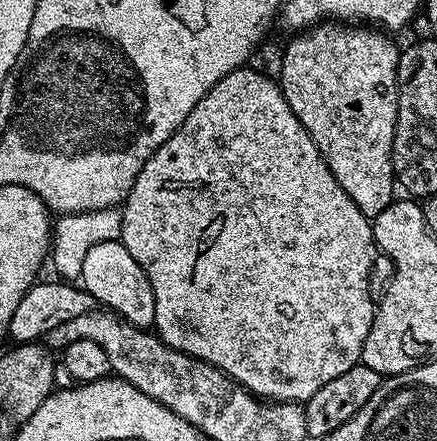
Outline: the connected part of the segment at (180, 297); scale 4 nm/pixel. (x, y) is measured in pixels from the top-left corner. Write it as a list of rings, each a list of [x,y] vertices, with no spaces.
[[[250,67],[232,70],[223,80],[216,82],[216,86],[212,86],[212,90],[208,90],[196,106],[192,106],[192,114],[184,118],[172,138],[168,138],[168,142],[164,142],[164,146],[160,146],[160,150],[144,162],[121,205],[120,241],[143,267],[152,284],[156,304],[153,331],[163,344],[208,362],[237,380],[253,396],[275,402],[305,402],[316,394],[316,390],[320,390],[320,386],[324,386],[324,382],[340,378],[340,374],[352,370],[352,366],[361,361],[364,338],[368,338],[368,330],[372,330],[376,307],[375,297],[370,297],[370,271],[374,268],[376,257],[374,226],[371,217],[363,214],[360,206],[348,198],[344,186],[336,182],[316,142],[312,142],[300,118],[292,114],[292,106],[288,106],[281,87],[275,81],[273,84],[264,73]]]

